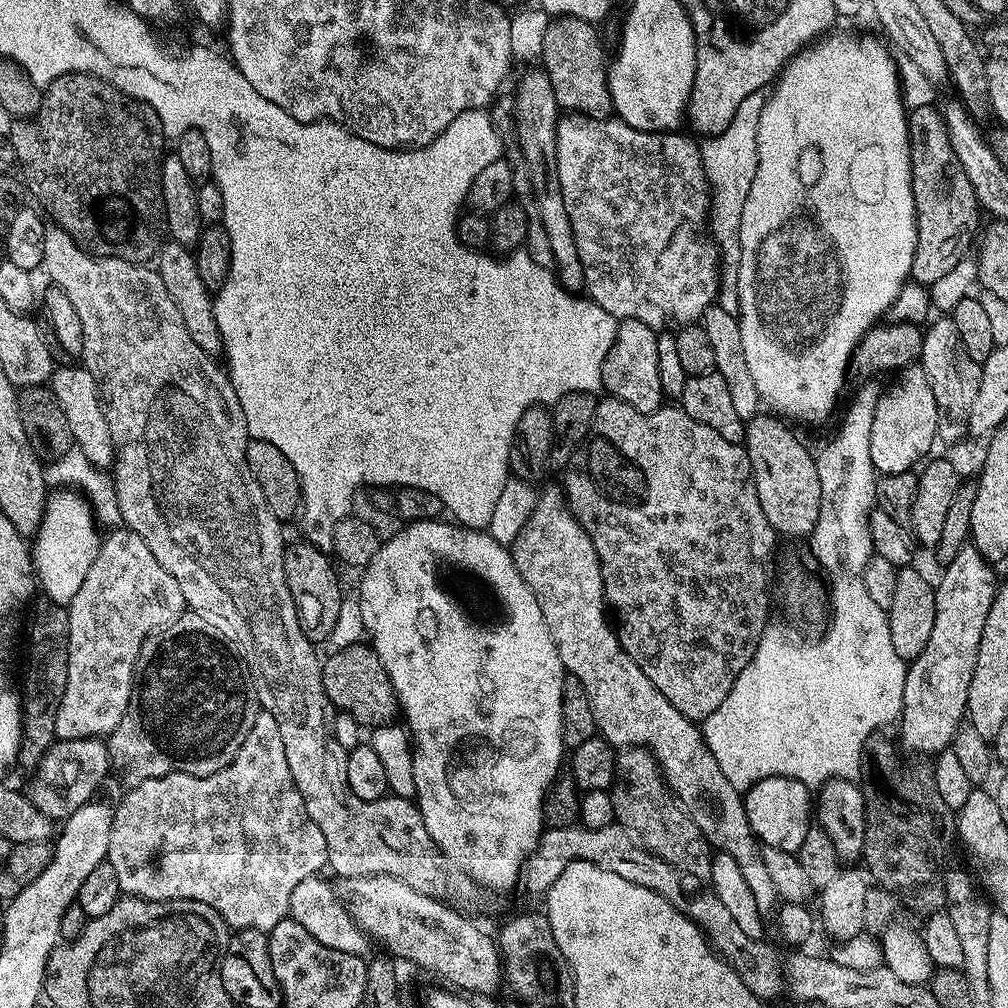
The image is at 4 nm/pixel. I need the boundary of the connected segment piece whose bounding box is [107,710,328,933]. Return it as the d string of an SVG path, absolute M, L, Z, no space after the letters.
M263 710L257 711L254 718L254 726L250 726L250 734L246 734L246 742L242 742L242 746L238 750L238 754L234 754L234 758L222 770L218 770L209 776L191 776L185 772L171 772L162 778L150 778L146 782L129 787L128 793L120 800L120 805L115 805L112 814L112 829L110 830L110 846L108 847L108 861L110 866L114 866L114 874L118 874L118 886L121 893L129 896L141 896L143 900L193 900L194 902L202 902L206 906L210 906L218 912L220 917L228 923L229 929L239 930L241 928L253 928L259 932L271 932L274 926L278 926L280 920L288 916L288 907L290 906L290 894L294 890L294 886L298 886L298 882L304 881L305 878L323 873L328 864L328 847L326 846L326 838L322 834L322 830L318 830L318 826L310 818L310 814L306 810L306 806L302 802L302 794L298 794L298 786L294 782L294 778L290 774L290 762L286 762L286 746L282 746L282 730L278 730L278 722L274 722L274 714Z

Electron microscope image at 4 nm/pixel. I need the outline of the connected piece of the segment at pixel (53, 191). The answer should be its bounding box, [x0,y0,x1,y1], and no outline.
[10,72,166,265]

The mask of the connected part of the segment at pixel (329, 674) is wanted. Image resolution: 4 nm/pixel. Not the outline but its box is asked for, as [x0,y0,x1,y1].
[320,642,386,729]

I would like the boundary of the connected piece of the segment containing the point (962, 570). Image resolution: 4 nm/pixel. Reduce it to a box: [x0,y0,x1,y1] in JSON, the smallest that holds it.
[898,542,998,758]

